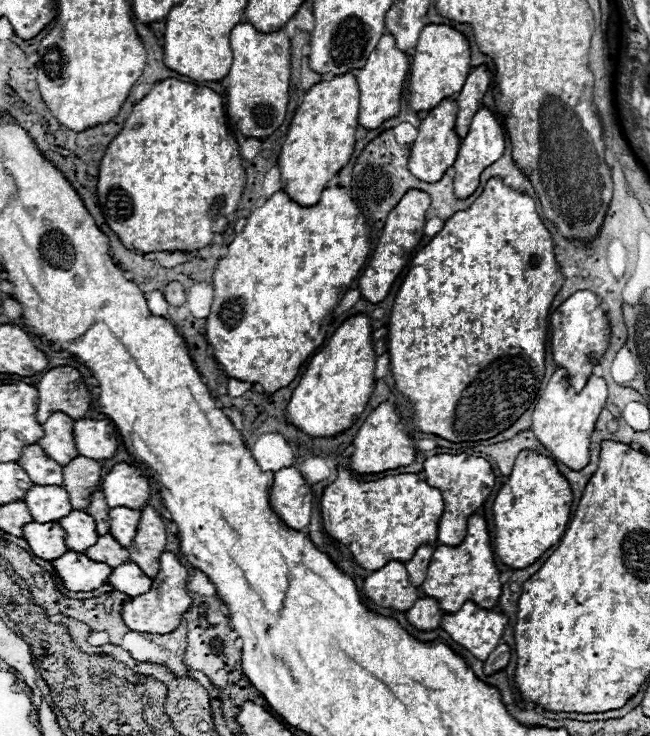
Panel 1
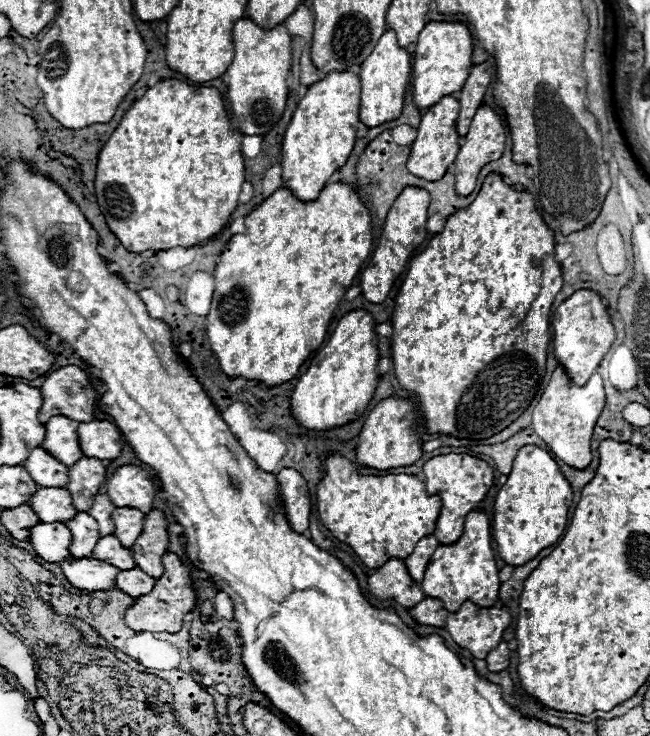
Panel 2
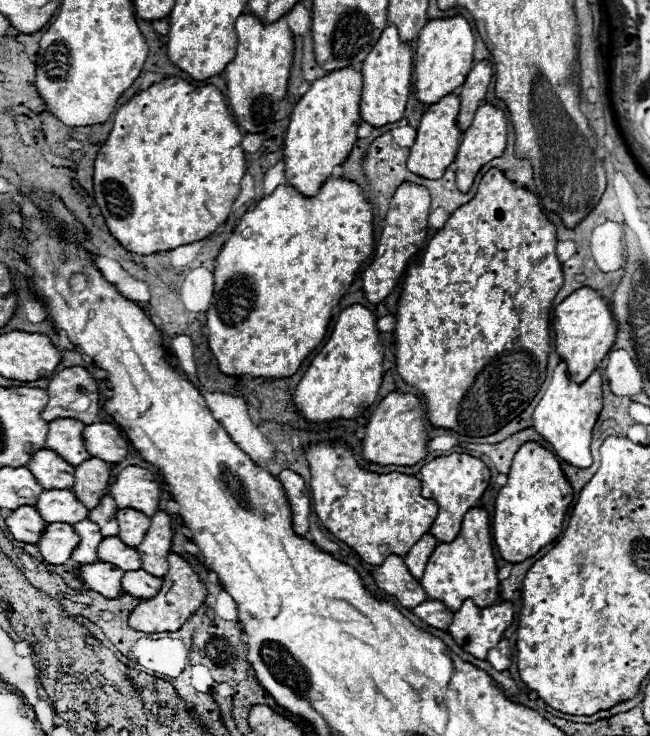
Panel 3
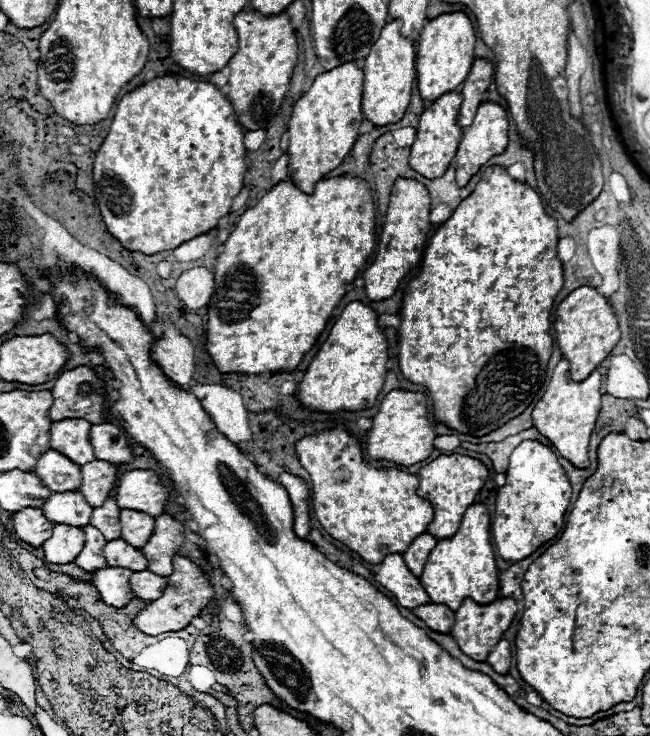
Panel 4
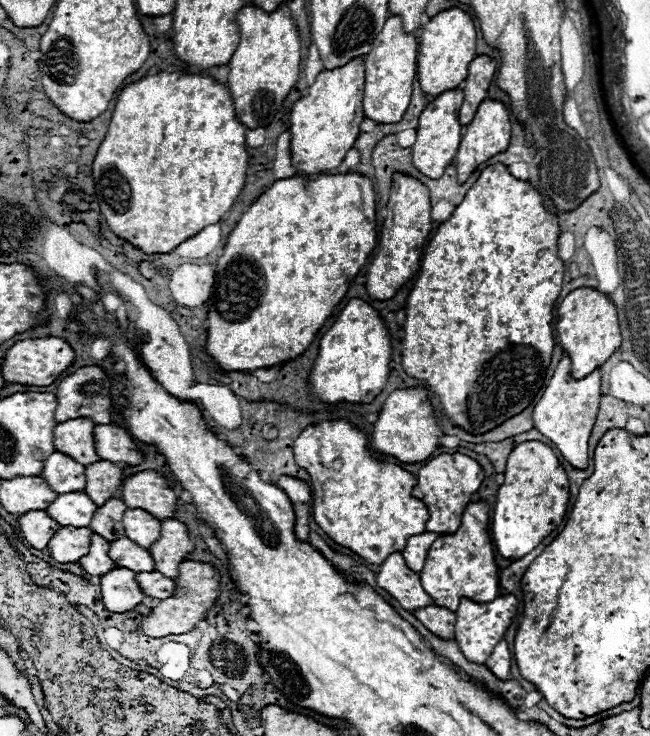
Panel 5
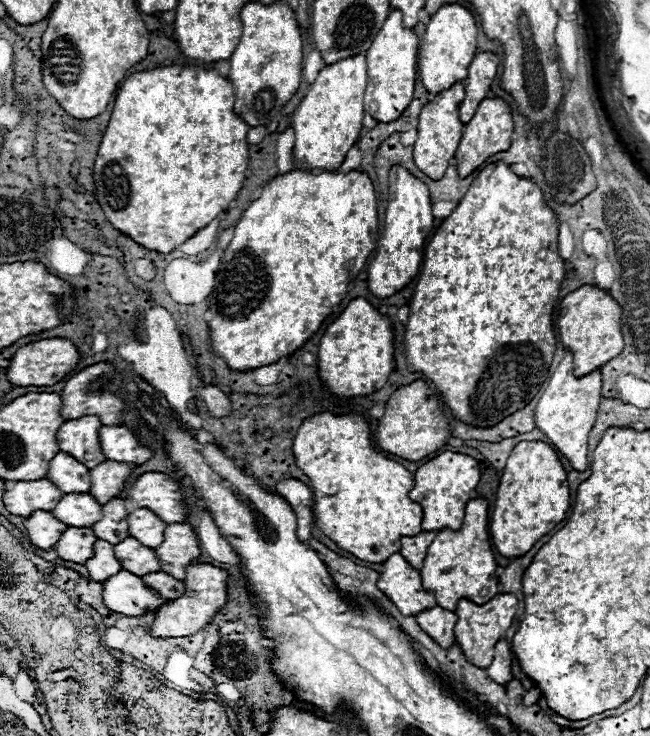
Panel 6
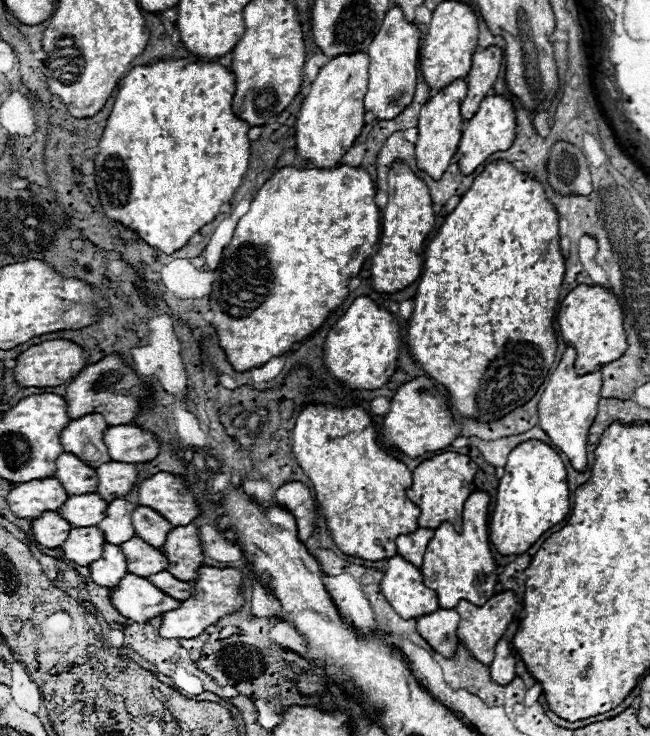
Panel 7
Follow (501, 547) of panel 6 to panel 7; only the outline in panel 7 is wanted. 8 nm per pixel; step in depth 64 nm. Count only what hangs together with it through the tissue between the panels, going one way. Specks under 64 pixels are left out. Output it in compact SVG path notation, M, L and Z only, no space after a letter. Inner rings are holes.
M528 440L510 452L504 470L490 516L490 542L504 556L524 554L546 530L562 522L570 512L566 468L548 444Z

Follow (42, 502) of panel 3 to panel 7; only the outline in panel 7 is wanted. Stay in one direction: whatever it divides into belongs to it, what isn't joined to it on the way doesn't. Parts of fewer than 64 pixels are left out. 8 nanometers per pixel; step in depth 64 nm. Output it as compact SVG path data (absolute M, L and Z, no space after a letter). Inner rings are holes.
M72 494L58 508L58 514L76 528L96 526L106 516L108 502L98 494Z

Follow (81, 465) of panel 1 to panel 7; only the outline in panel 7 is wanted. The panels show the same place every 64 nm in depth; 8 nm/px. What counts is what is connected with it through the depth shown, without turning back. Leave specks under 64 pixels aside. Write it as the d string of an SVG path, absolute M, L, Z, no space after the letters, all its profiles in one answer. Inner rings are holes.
M106 462L96 468L98 488L96 494L106 502L126 496L138 480L138 468L124 462Z

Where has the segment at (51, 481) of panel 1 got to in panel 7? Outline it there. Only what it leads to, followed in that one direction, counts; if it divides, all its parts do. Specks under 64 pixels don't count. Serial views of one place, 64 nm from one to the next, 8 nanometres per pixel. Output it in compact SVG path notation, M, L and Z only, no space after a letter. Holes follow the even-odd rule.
M64 452L56 458L54 478L64 486L68 494L96 492L96 470L78 460L74 454Z

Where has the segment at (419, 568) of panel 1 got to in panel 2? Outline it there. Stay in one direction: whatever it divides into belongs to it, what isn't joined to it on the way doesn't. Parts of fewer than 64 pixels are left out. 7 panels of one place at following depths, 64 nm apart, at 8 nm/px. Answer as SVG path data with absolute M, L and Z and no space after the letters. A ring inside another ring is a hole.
M426 536L426 538L422 538L418 544L416 544L416 548L414 548L414 552L404 560L404 564L406 564L406 568L408 568L408 574L412 576L412 580L414 582L422 582L424 580L424 572L426 572L426 566L428 566L428 562L430 562L430 558L432 558L432 554L434 554L434 550L440 546L440 542L434 538L434 536Z

